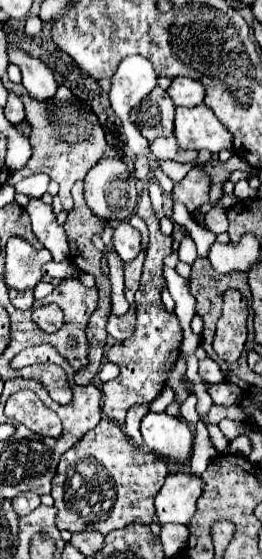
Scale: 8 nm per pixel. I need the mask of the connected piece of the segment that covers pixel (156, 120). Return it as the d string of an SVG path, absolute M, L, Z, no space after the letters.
M155 87L147 99L137 103L129 113L131 123L141 131L141 135L153 143L159 137L171 137L173 135L173 119L175 119L175 105L167 91L161 87Z

